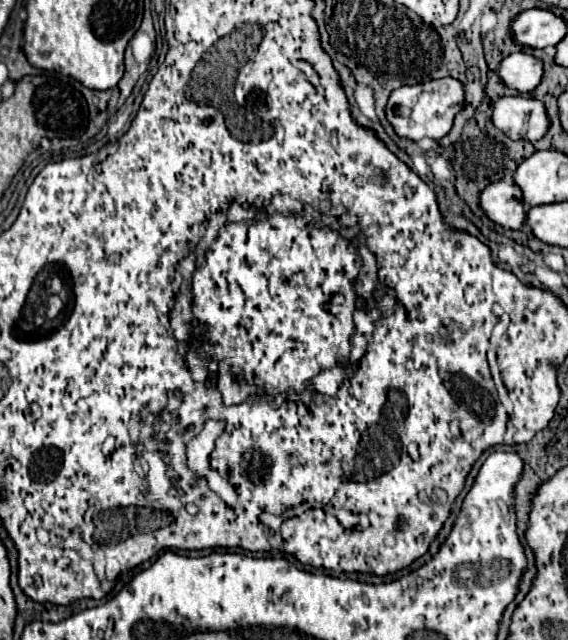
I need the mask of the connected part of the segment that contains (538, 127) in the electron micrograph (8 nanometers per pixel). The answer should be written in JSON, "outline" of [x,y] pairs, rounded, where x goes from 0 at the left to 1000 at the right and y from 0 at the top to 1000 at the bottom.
{"outline":[[[882,152],[868,161],[864,192],[903,220],[949,220],[967,198],[960,167],[938,152]]]}

